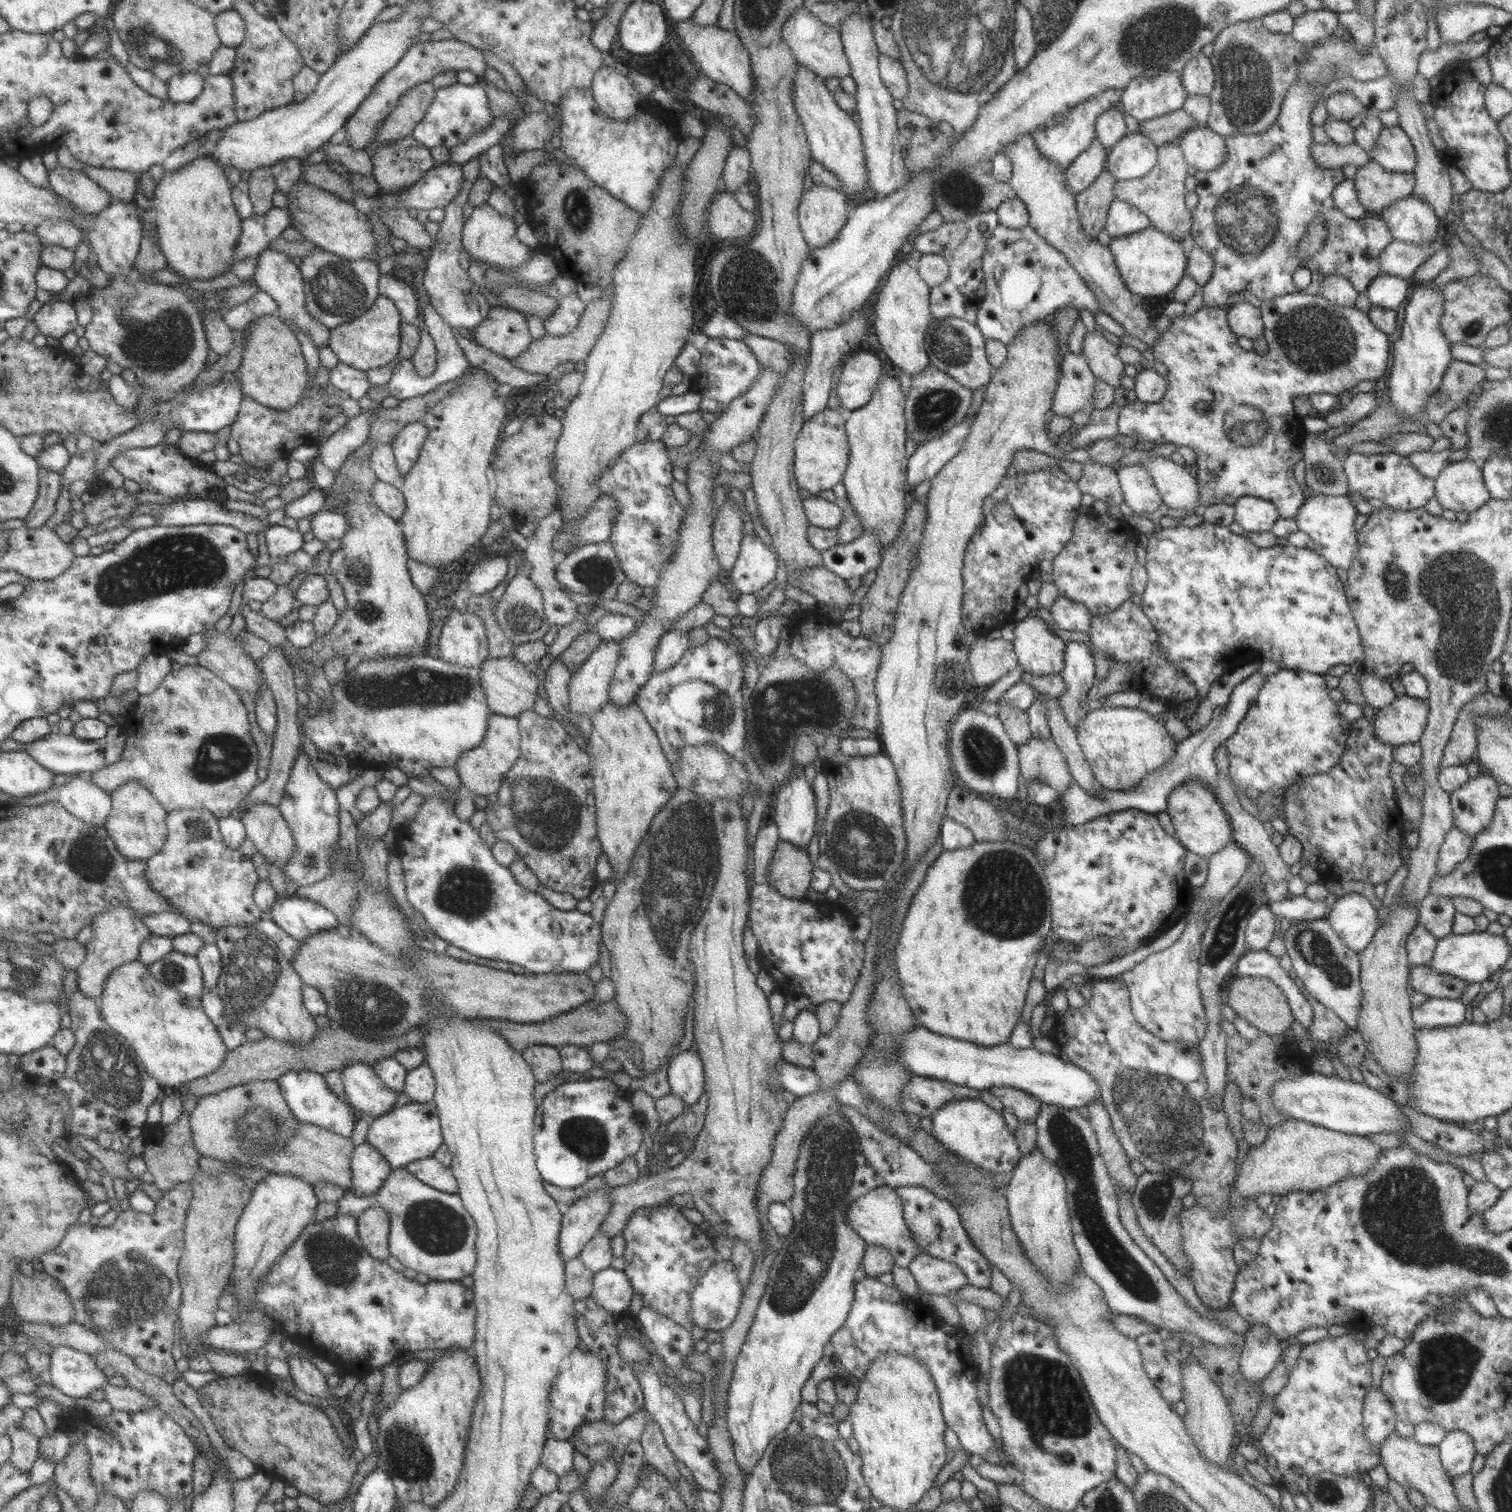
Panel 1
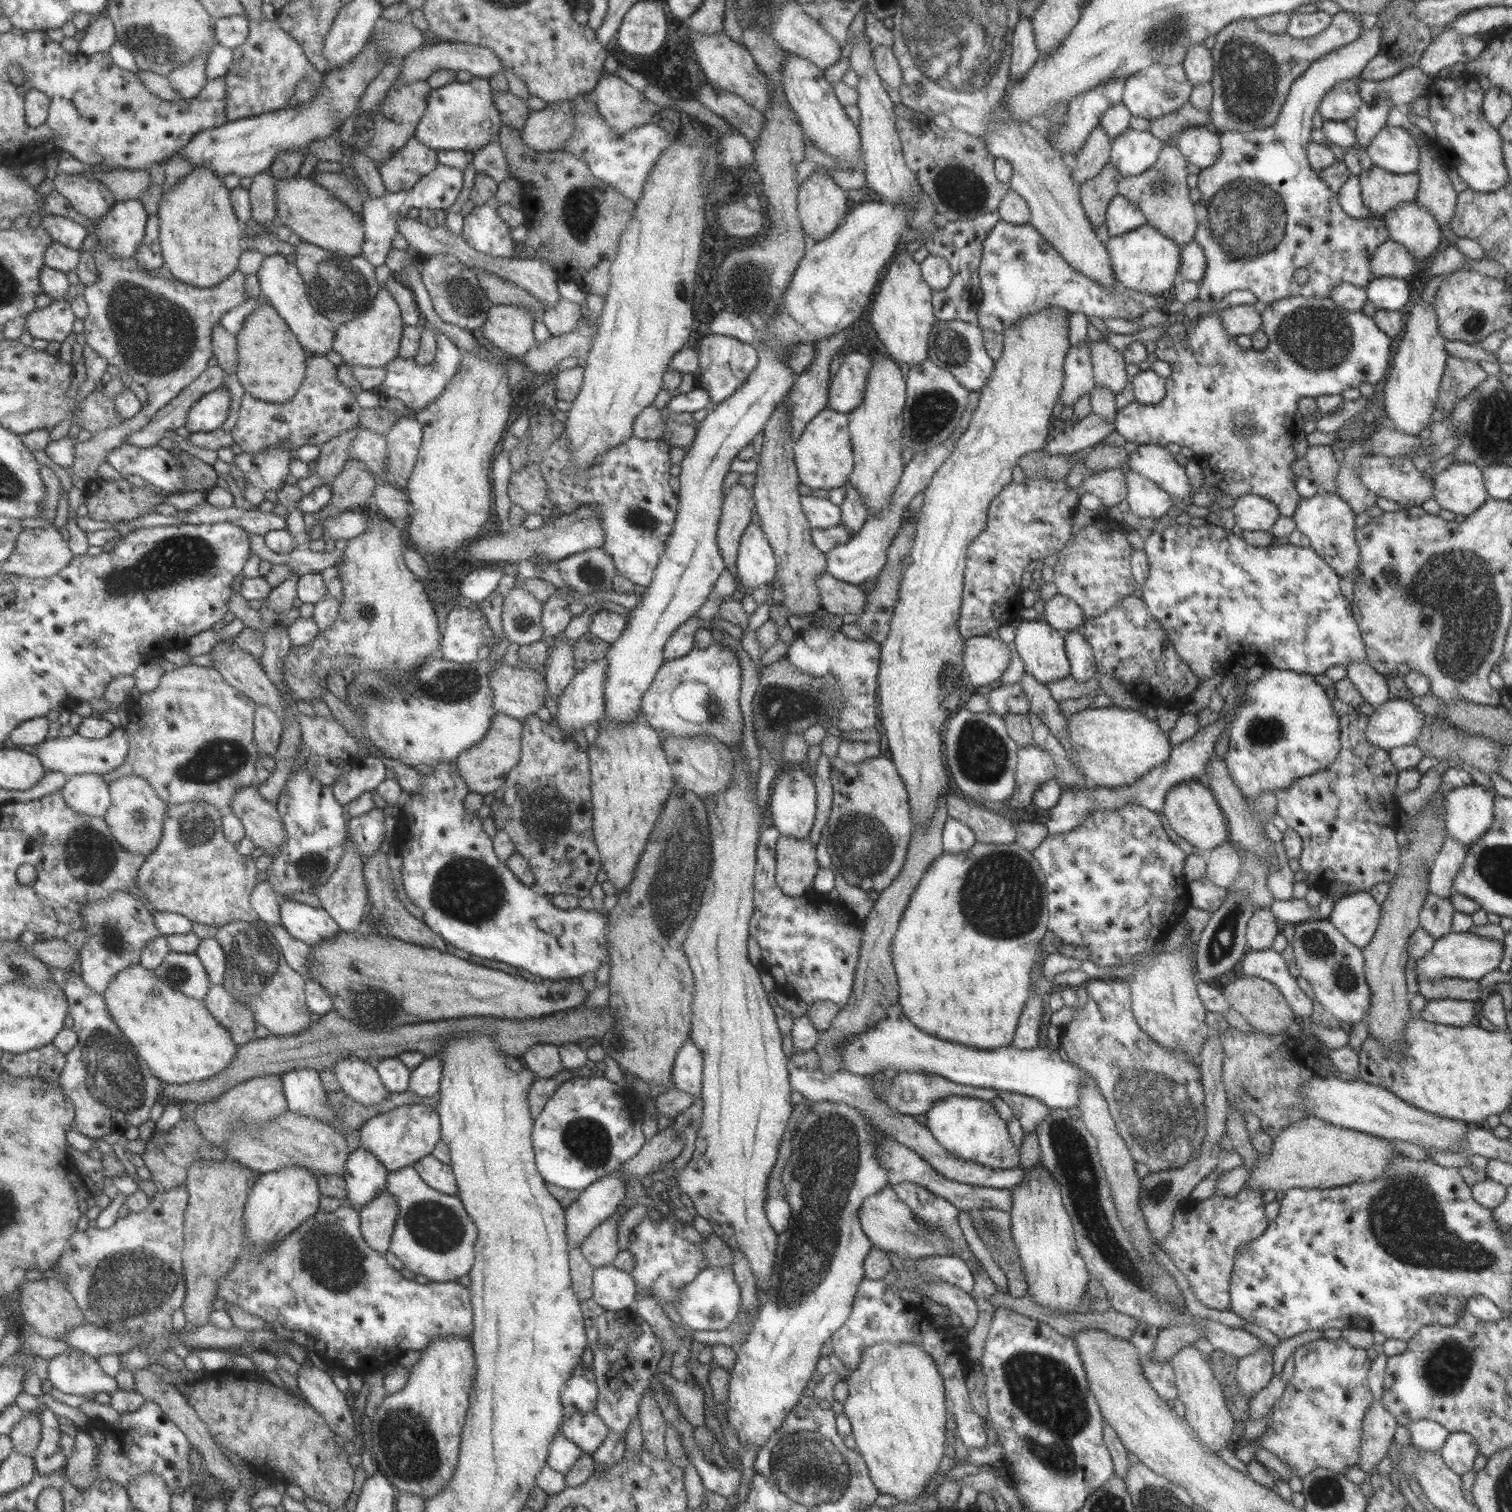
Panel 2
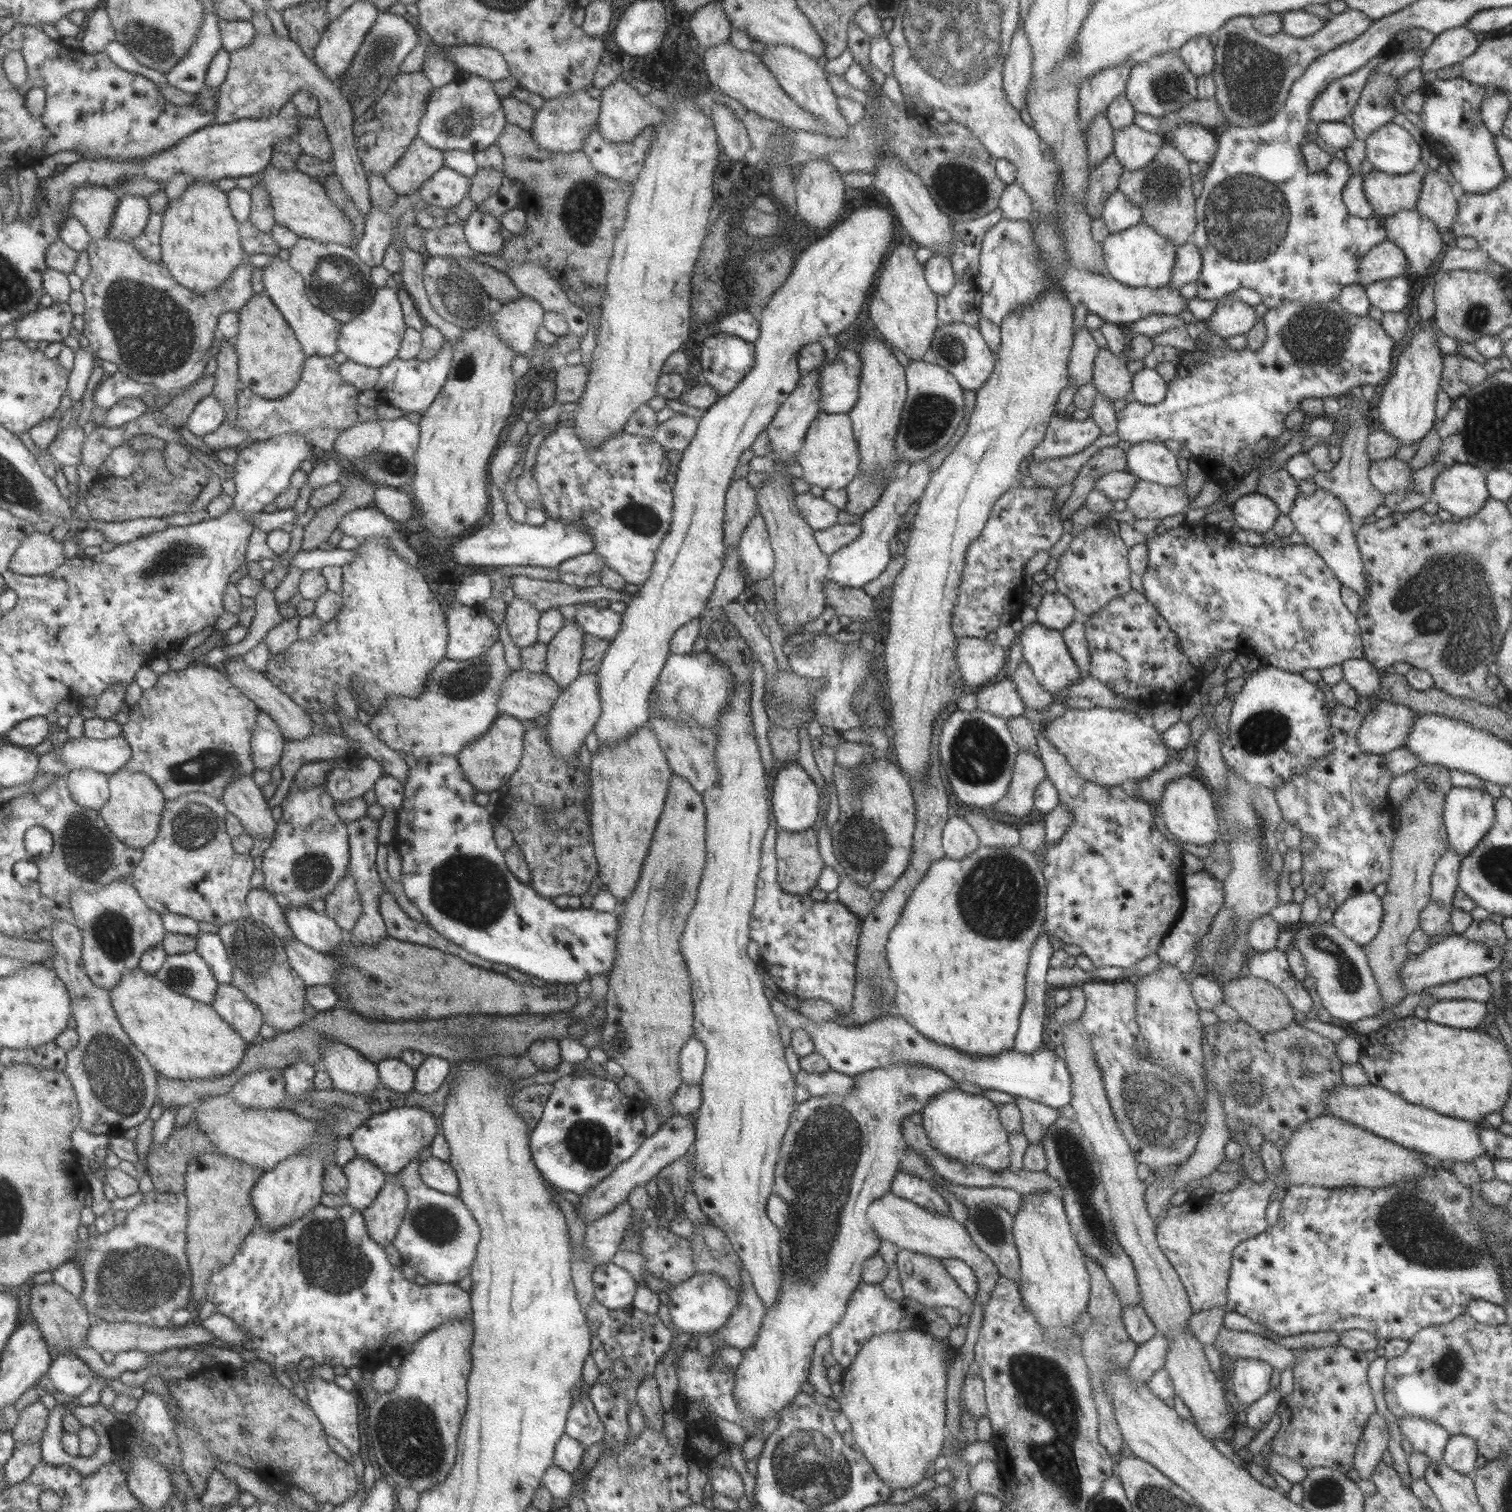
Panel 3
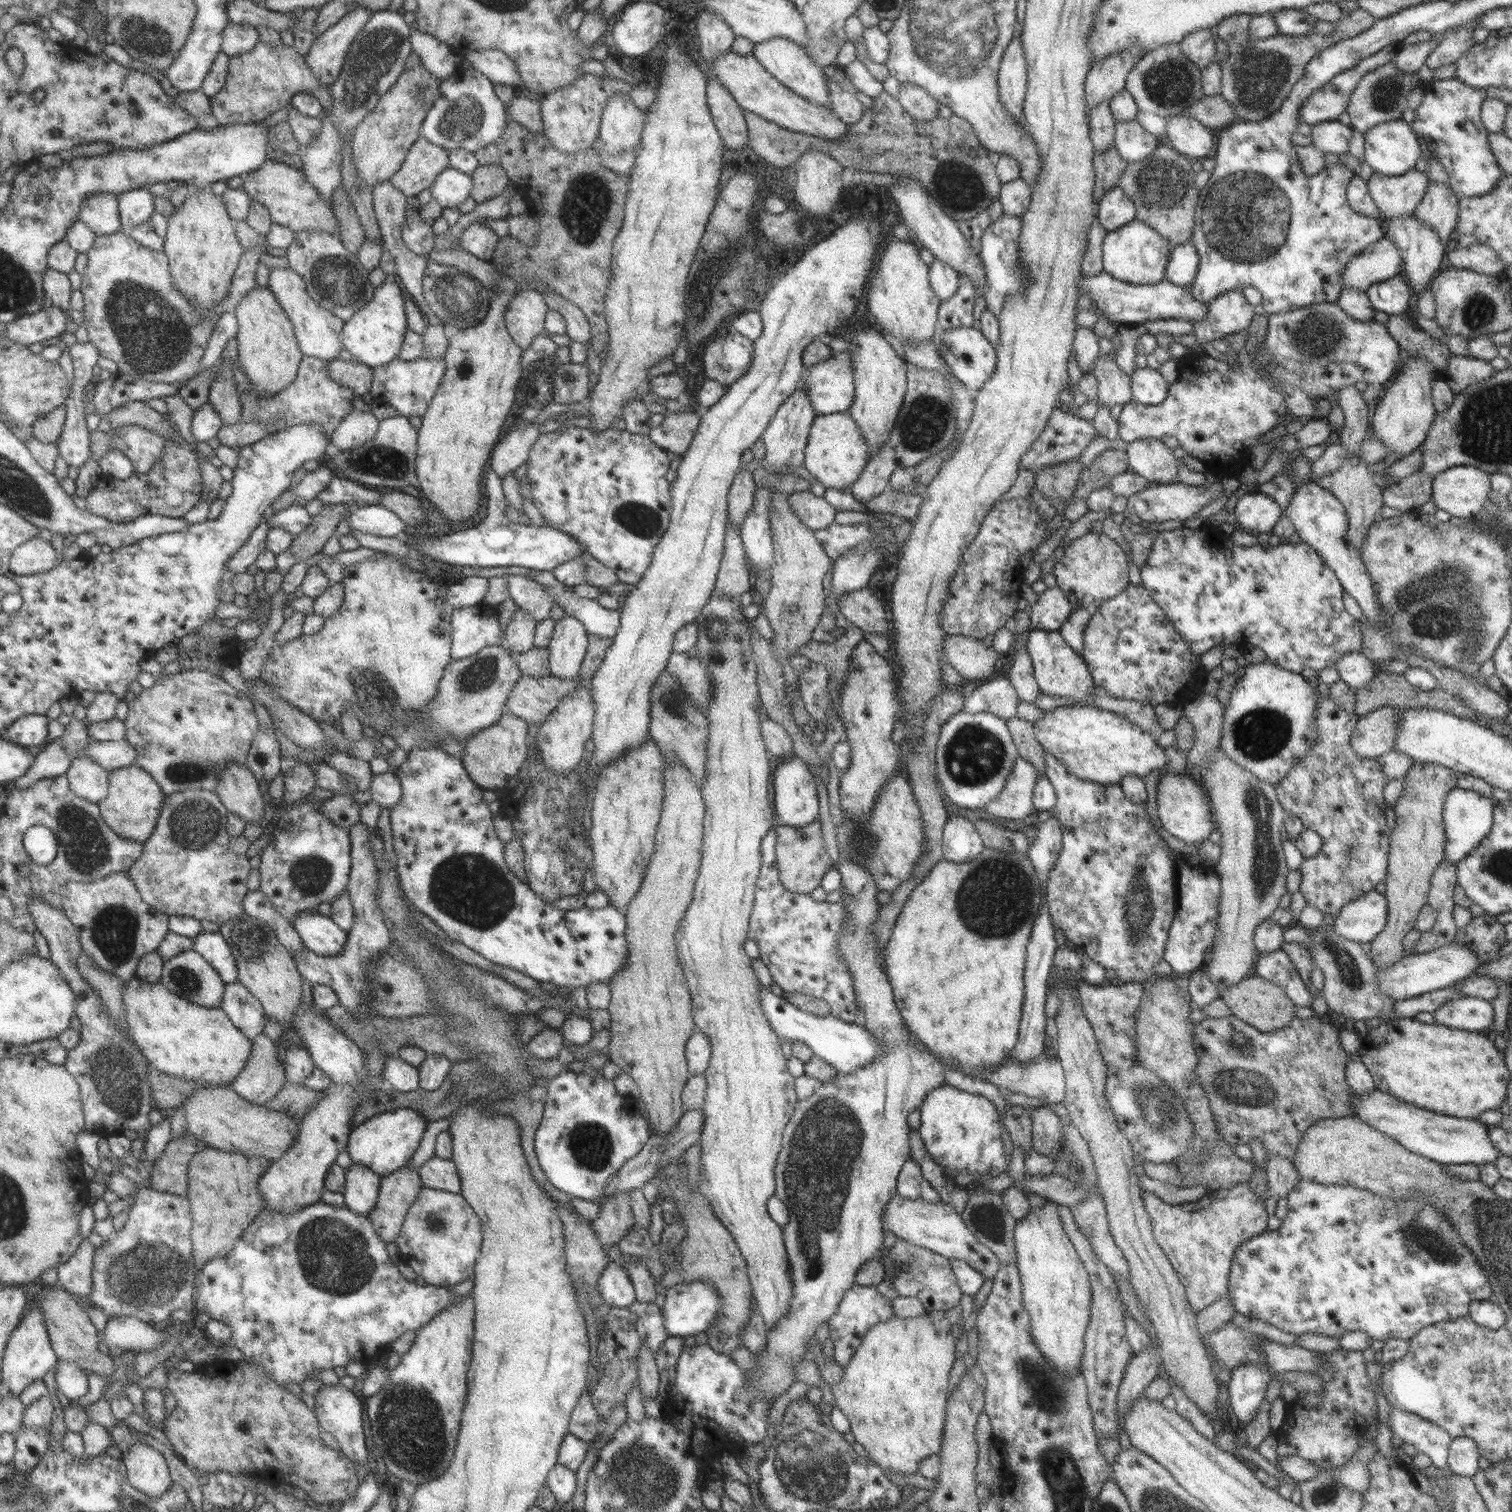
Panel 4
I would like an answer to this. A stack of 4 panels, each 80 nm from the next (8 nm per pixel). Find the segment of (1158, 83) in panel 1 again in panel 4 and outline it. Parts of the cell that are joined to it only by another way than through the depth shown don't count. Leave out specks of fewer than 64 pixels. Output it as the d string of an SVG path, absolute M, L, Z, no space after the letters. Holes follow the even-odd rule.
M1164 44L1145 51L1125 77L1124 89L1131 95L1138 110L1165 118L1179 115L1184 108L1204 96L1200 78L1201 70L1185 58L1178 44Z

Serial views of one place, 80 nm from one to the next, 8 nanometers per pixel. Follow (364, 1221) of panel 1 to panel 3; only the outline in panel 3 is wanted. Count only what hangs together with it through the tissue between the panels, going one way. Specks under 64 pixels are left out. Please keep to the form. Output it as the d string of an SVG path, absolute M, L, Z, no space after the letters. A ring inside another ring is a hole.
M386 1175L377 1196L367 1208L360 1211L369 1239L383 1247L392 1244L403 1220L406 1202L405 1191L398 1180L392 1175Z

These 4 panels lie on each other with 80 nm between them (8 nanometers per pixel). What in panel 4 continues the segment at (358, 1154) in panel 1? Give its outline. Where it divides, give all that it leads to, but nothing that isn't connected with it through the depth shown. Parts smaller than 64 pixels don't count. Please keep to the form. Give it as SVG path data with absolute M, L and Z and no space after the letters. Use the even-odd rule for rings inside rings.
M351 1164L344 1170L343 1206L367 1216L376 1203L380 1178L363 1164Z

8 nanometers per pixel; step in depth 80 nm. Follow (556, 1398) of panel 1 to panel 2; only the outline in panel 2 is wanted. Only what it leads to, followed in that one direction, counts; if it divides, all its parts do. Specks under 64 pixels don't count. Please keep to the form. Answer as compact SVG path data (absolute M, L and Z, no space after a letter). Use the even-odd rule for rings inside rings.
M579 1363L575 1370L570 1373L560 1390L561 1423L558 1424L560 1432L562 1423L572 1414L581 1412L594 1412L597 1400L597 1385L592 1370L583 1368Z

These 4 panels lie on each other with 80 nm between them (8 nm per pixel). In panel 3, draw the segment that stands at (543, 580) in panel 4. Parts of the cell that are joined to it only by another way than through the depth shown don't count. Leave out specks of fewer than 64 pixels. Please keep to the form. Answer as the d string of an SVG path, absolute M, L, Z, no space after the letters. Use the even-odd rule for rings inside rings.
M577 604L574 622L584 633L606 641L608 644L617 635L621 623L621 614L611 609L598 608L593 604Z

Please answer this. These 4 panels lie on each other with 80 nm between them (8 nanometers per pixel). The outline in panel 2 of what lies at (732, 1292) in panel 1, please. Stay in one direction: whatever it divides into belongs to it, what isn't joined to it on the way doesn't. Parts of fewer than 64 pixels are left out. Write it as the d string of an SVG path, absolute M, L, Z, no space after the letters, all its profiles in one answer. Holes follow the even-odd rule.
M707 1267L686 1284L676 1300L675 1310L683 1324L691 1330L725 1330L740 1312L740 1288L735 1282L732 1269L729 1267Z

